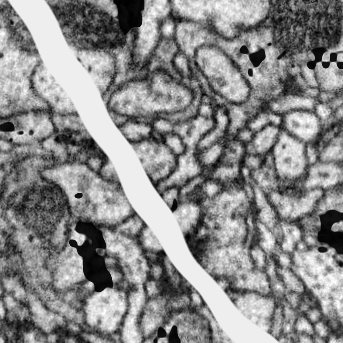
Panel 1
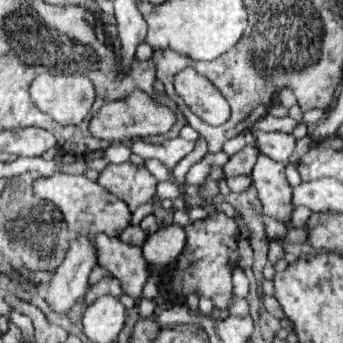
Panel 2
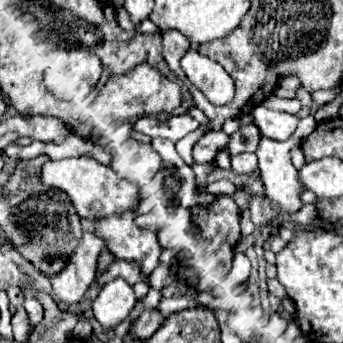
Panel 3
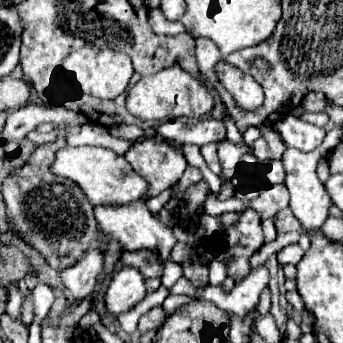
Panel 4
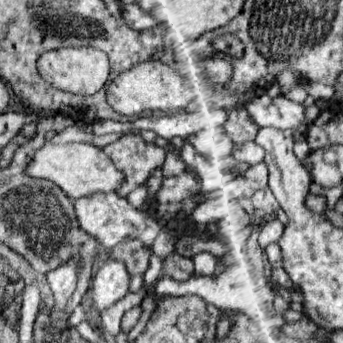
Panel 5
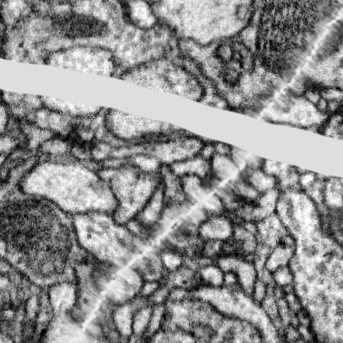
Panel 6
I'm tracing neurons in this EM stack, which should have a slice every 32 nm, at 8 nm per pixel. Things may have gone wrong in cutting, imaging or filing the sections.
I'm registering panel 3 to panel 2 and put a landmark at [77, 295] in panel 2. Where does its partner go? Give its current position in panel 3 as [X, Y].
[86, 280]

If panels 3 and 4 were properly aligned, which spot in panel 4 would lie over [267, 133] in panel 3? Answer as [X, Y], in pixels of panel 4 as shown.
[293, 143]

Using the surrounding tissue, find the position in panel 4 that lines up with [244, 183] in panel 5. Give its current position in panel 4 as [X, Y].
[266, 202]

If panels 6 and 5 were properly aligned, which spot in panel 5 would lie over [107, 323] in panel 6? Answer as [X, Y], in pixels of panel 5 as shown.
[97, 323]

